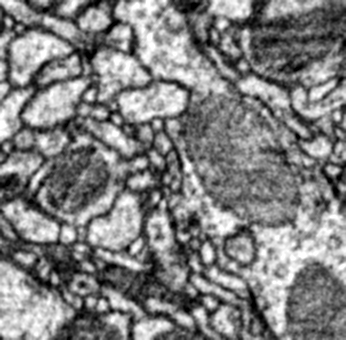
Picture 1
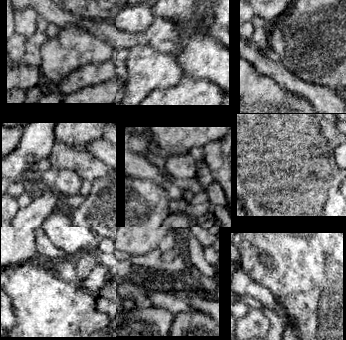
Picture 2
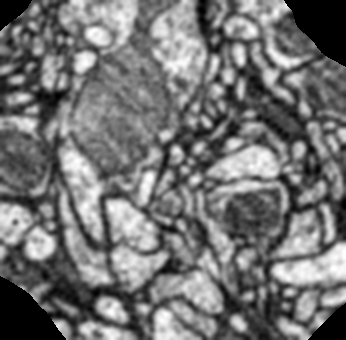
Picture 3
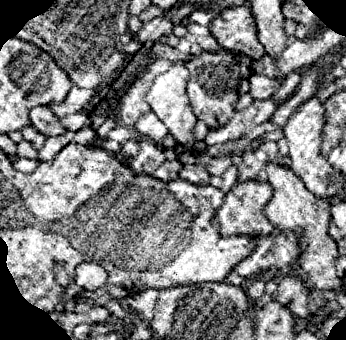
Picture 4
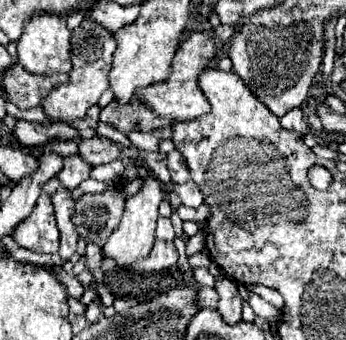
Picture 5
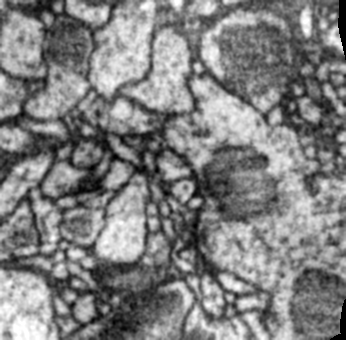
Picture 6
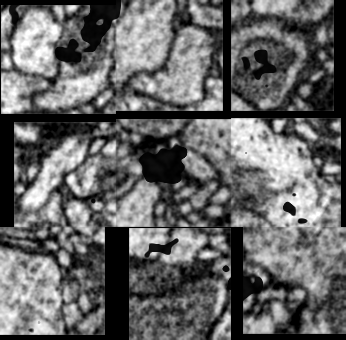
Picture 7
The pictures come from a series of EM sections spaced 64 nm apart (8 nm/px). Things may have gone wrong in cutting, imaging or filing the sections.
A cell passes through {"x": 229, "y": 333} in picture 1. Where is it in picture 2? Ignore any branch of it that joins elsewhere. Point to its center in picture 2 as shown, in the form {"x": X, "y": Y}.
{"x": 255, "y": 326}

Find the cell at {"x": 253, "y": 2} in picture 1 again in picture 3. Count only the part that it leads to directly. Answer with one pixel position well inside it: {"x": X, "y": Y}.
{"x": 10, "y": 219}

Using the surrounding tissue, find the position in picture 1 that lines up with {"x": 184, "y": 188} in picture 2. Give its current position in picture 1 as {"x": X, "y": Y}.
{"x": 142, "y": 156}

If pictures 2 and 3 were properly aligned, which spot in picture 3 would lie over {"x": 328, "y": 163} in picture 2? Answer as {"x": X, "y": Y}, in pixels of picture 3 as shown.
{"x": 99, "y": 68}

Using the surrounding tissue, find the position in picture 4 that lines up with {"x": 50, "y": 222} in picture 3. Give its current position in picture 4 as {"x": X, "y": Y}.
{"x": 266, "y": 284}

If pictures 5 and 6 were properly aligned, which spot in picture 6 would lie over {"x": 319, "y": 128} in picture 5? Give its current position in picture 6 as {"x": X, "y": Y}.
{"x": 306, "y": 122}

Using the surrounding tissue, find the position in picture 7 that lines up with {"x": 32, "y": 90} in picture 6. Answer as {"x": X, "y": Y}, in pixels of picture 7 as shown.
{"x": 45, "y": 91}

